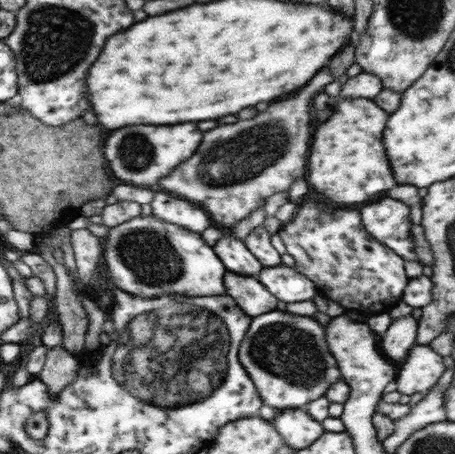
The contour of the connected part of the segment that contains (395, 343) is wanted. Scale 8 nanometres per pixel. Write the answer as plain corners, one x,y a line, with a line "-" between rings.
411,315
391,319
389,328
379,340
386,357
395,360
395,364
402,364
409,349
415,345
416,328
417,323

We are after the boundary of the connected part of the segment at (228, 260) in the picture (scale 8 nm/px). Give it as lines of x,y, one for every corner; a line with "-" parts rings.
225,234
214,245
215,252
225,262
226,267
241,276
258,276
263,270
259,257
249,250
244,241
232,234

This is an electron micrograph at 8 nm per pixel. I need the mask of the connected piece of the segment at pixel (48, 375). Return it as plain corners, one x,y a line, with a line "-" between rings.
65,346
49,347
47,362
37,378
45,382
51,392
60,393
77,380
82,369
83,365
79,363
79,358

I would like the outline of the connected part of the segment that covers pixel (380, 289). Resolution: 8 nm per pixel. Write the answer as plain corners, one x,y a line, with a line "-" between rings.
311,198
297,206
293,219
281,225
278,234
287,252
295,257
295,268
315,282
320,294
347,310
378,315
388,313
403,300
403,292
411,281
411,276
407,276
407,260
365,232
355,210
333,208

